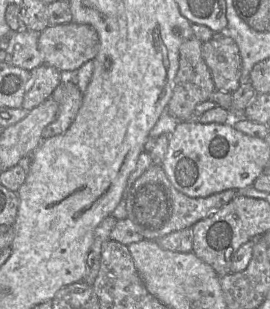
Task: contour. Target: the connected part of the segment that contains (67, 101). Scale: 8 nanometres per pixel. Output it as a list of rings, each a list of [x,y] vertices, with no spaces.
[[[64,78],[51,97],[58,104],[58,113],[54,121],[43,130],[43,139],[63,134],[69,129],[82,106],[84,94],[79,90],[74,79]]]

